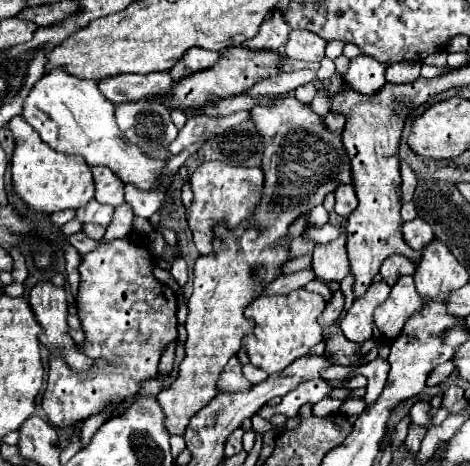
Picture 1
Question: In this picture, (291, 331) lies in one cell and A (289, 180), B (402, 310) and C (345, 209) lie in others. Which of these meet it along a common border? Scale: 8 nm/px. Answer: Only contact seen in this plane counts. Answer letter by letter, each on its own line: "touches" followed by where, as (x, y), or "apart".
A: touches (249, 318)
B: apart
C: apart

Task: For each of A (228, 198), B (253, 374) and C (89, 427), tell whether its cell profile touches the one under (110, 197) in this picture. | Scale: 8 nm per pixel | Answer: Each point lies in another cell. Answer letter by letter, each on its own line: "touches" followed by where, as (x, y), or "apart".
A: apart
B: apart
C: apart

